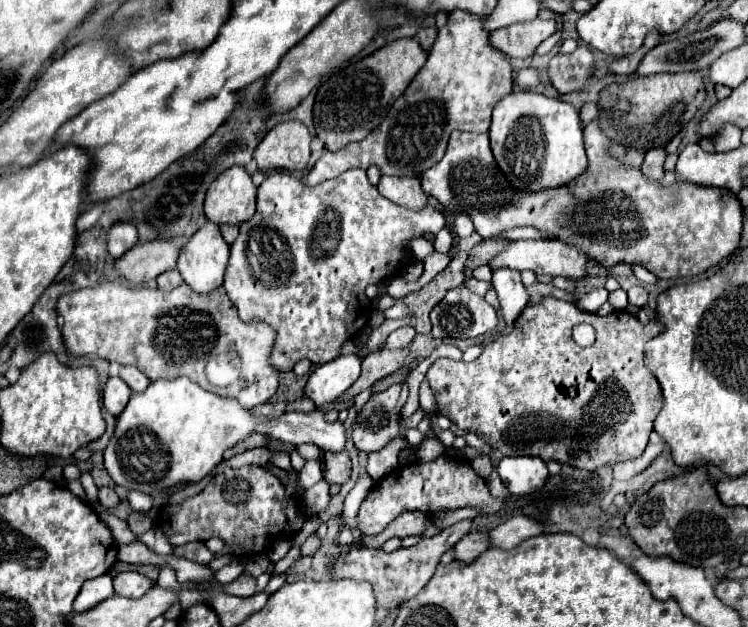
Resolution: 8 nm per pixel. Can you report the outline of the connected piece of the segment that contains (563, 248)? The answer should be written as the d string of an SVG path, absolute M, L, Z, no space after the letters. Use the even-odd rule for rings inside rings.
M512 240L508 242L508 246L494 256L488 266L492 270L496 268L512 268L512 270L532 270L536 274L550 274L550 276L566 276L572 278L576 284L576 290L582 286L584 280L584 270L588 264L588 256L578 254L578 250L574 246L568 246L560 240Z

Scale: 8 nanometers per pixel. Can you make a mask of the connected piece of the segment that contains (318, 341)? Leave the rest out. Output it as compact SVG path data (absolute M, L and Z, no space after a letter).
M350 168L318 186L306 186L286 172L274 172L268 174L258 188L256 214L240 224L240 234L230 246L224 288L242 320L260 318L276 328L278 334L270 360L280 372L292 370L302 358L324 364L338 356L342 342L350 340L368 324L372 304L364 288L368 284L386 282L398 274L404 258L412 254L410 242L426 234L438 234L444 226L446 218L432 202L420 210L398 206L368 182L366 170L362 168Z

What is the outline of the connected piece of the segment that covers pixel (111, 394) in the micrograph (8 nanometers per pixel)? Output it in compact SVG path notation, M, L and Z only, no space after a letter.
M108 378L106 386L102 390L102 402L104 402L106 410L114 416L122 414L130 396L132 396L132 390L128 388L128 384L122 378Z

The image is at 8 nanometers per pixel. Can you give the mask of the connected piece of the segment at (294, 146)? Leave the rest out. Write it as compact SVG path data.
M300 120L278 122L256 148L260 170L304 170L310 160L312 134Z

